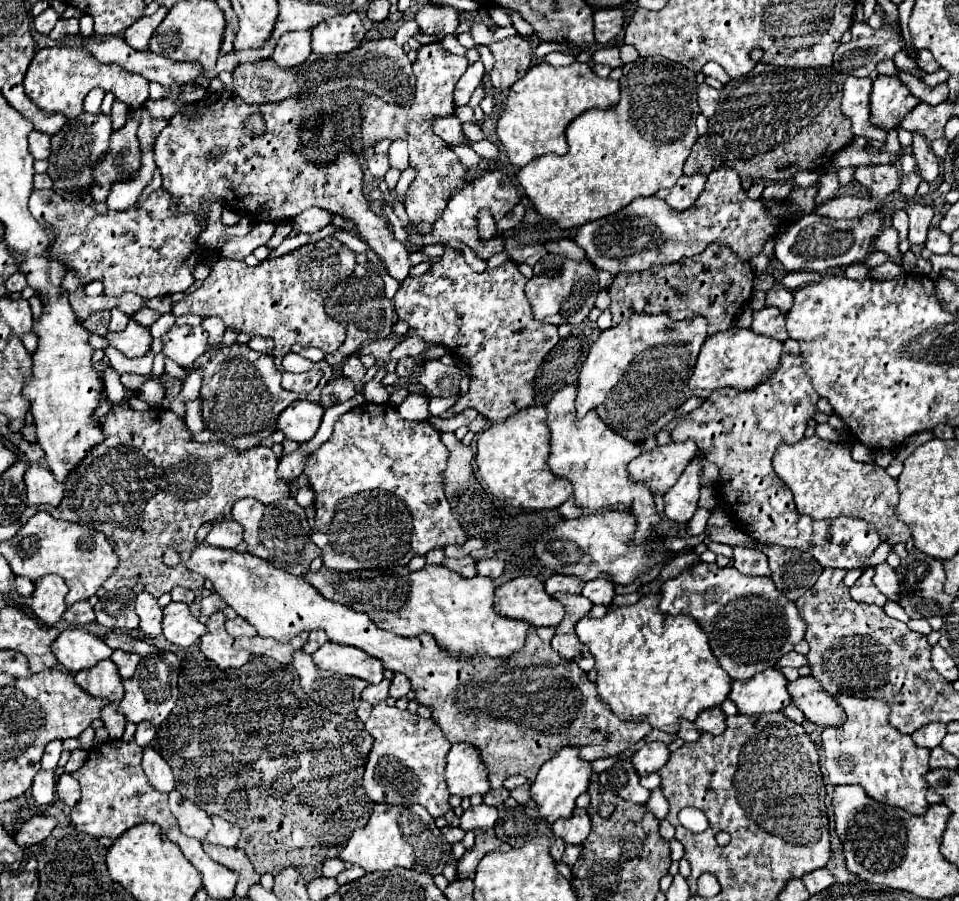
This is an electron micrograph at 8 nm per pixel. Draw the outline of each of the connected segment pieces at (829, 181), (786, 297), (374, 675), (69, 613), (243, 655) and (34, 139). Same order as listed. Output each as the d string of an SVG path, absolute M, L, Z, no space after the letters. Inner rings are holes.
M826 172L826 174L820 174L820 178L814 182L814 186L818 188L814 202L816 202L816 206L820 206L820 204L824 204L824 202L828 202L828 200L836 198L838 188L840 188L838 174L836 174L836 172Z
M774 286L766 292L766 306L774 306L778 310L782 310L784 314L790 310L792 306L792 292L784 286Z
M326 642L312 654L314 662L322 670L330 670L344 676L362 678L370 684L378 684L384 678L384 666L378 658L368 656L366 652L354 646L342 646L334 642Z
M82 600L82 602L72 604L72 606L64 612L62 618L64 618L66 622L70 622L70 624L90 624L90 622L94 622L94 610L92 610L92 606L88 604L88 600Z
M216 612L208 618L208 632L200 638L200 650L208 660L216 662L218 668L240 668L248 662L250 652L236 652L232 648L234 638L224 630L224 622L226 616L222 612Z
M32 130L28 142L30 142L30 154L36 160L46 160L50 156L50 136L48 134Z

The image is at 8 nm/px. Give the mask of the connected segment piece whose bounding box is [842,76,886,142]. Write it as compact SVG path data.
M848 76L844 82L844 96L842 96L842 112L852 120L854 138L868 138L884 142L886 132L874 130L868 124L870 118L870 78L854 78Z

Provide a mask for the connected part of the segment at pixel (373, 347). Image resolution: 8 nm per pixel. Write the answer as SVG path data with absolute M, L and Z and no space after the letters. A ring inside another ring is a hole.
M396 338L396 340L378 340L378 342L370 342L370 346L362 346L358 348L360 354L370 354L376 358L376 364L384 364L390 360L390 350L400 342L402 338Z

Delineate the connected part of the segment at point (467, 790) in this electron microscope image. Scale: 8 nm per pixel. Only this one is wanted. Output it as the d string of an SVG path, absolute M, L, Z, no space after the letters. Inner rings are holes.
M452 744L448 752L446 784L450 794L456 796L484 796L490 790L488 772L480 758L480 752L470 744Z

